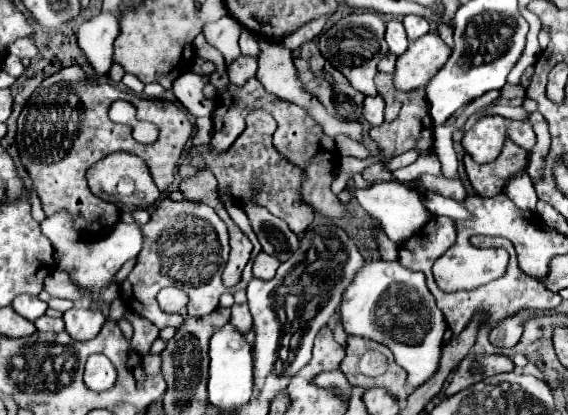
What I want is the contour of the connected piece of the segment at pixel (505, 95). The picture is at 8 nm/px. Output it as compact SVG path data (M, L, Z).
M505 84L501 88L499 98L495 100L495 104L509 104L509 106L521 106L525 100L525 88L521 84Z

